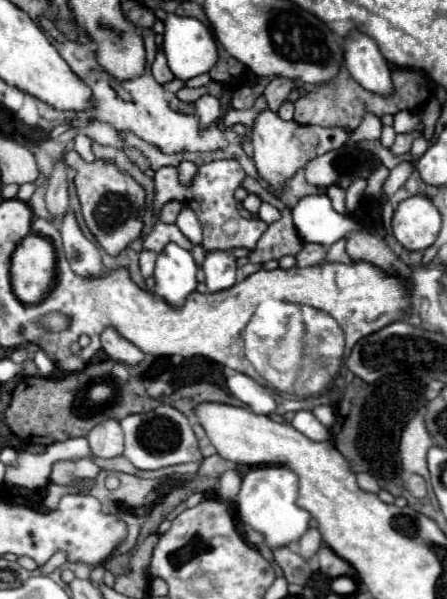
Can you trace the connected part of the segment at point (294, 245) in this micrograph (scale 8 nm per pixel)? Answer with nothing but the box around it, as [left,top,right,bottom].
[249,208,303,264]

